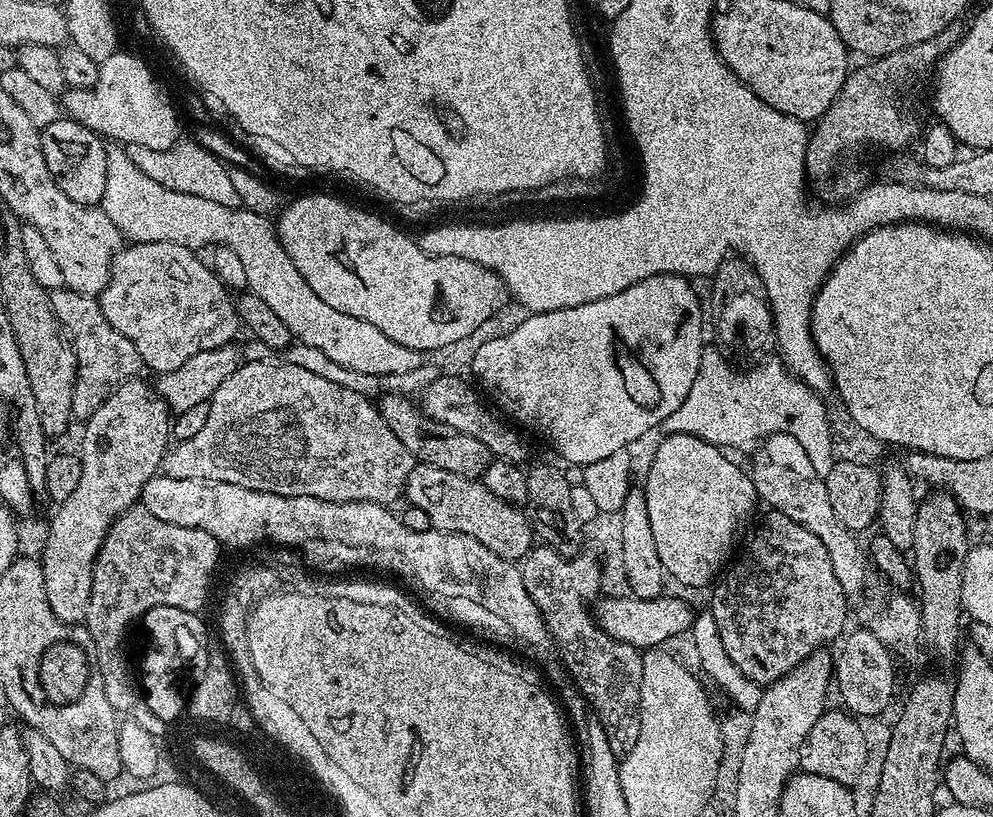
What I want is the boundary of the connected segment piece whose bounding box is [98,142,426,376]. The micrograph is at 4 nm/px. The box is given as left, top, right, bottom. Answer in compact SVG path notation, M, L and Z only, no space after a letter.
M115 142L109 143L106 147L106 190L102 194L98 205L118 226L121 237L128 242L143 242L146 240L157 240L158 242L174 242L178 246L186 246L193 250L211 249L213 246L223 246L234 250L238 254L238 259L242 262L242 267L246 270L248 279L247 291L251 295L262 298L282 322L291 330L293 337L299 343L306 346L318 346L322 354L327 354L333 362L338 362L338 366L346 366L349 370L362 370L362 374L406 374L406 370L414 370L418 366L426 363L425 353L418 350L410 350L410 346L402 346L394 342L394 338L388 338L370 322L362 322L362 318L350 318L350 314L342 314L342 310L334 310L334 306L326 306L314 290L298 274L298 266L290 262L290 254L282 246L273 221L267 215L260 215L251 212L248 208L222 206L221 203L206 201L198 198L195 194L178 193L177 190L167 189L161 183L154 181L147 174L142 174L138 166L134 166L131 151L127 147Z

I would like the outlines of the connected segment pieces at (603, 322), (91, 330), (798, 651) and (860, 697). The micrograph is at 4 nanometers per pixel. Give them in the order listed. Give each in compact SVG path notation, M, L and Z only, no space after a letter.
M667 272L651 276L642 282L634 282L634 286L618 294L610 294L610 298L598 298L598 302L586 302L582 306L570 306L566 310L533 312L525 315L525 320L521 324L514 325L509 332L504 332L501 336L492 336L477 346L476 353L472 356L472 372L480 379L479 387L496 399L497 406L501 408L499 411L512 412L511 419L517 425L525 424L528 428L537 428L546 439L552 440L553 450L565 460L563 461L565 465L583 466L590 462L598 462L602 458L610 458L610 454L631 449L631 444L635 440L642 439L651 428L659 429L664 420L670 418L670 414L674 414L678 406L682 406L686 394L690 394L690 386L694 386L694 378L698 378L698 366L706 347L704 341L706 312L705 309L704 312L700 309L700 300L696 297L695 290L688 284L691 284L689 277L675 276L672 272Z
M68 287L53 289L49 296L51 308L59 318L61 327L68 333L73 352L76 355L76 382L72 413L75 419L82 422L98 410L98 406L120 384L137 377L143 369L141 356L137 348L125 335L118 333L110 326L102 313L97 297L83 295Z
M775 510L767 514L769 516L760 525L755 525L756 533L754 528L752 541L751 536L747 541L748 549L739 553L740 561L738 556L711 589L710 605L718 634L726 646L726 654L730 654L734 664L748 678L762 686L773 684L778 678L790 674L790 670L794 670L810 654L828 646L831 640L839 641L845 631L844 623L848 620L850 600L849 593L842 590L842 582L838 582L838 574L834 574L834 566L822 538L812 534L806 526L794 522L794 518L786 518L786 514Z
M867 627L850 632L843 637L839 645L840 656L838 652L834 660L834 688L840 691L840 700L845 704L841 705L851 715L857 718L876 716L891 706L892 695L896 692L896 668L892 665L894 656Z

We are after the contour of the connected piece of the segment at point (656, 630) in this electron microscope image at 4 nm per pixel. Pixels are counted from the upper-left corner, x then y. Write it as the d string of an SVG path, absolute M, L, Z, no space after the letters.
M665 594L659 600L639 600L637 596L608 596L597 599L594 604L594 619L598 627L610 638L618 638L618 642L626 642L641 650L651 650L657 646L667 645L671 636L680 636L692 627L694 612L688 609L684 600Z

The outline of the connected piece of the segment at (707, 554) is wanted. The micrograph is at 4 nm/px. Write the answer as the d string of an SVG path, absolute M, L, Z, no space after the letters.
M668 434L663 438L665 440L657 446L656 453L652 456L648 477L642 481L646 510L650 513L650 527L654 533L654 543L658 546L658 558L662 558L664 571L671 579L673 576L678 583L685 584L688 588L707 589L733 559L737 551L736 543L745 539L753 523L752 511L758 505L756 487L752 484L751 475L745 469L743 472L728 457L731 455L725 454L715 444L690 434Z

